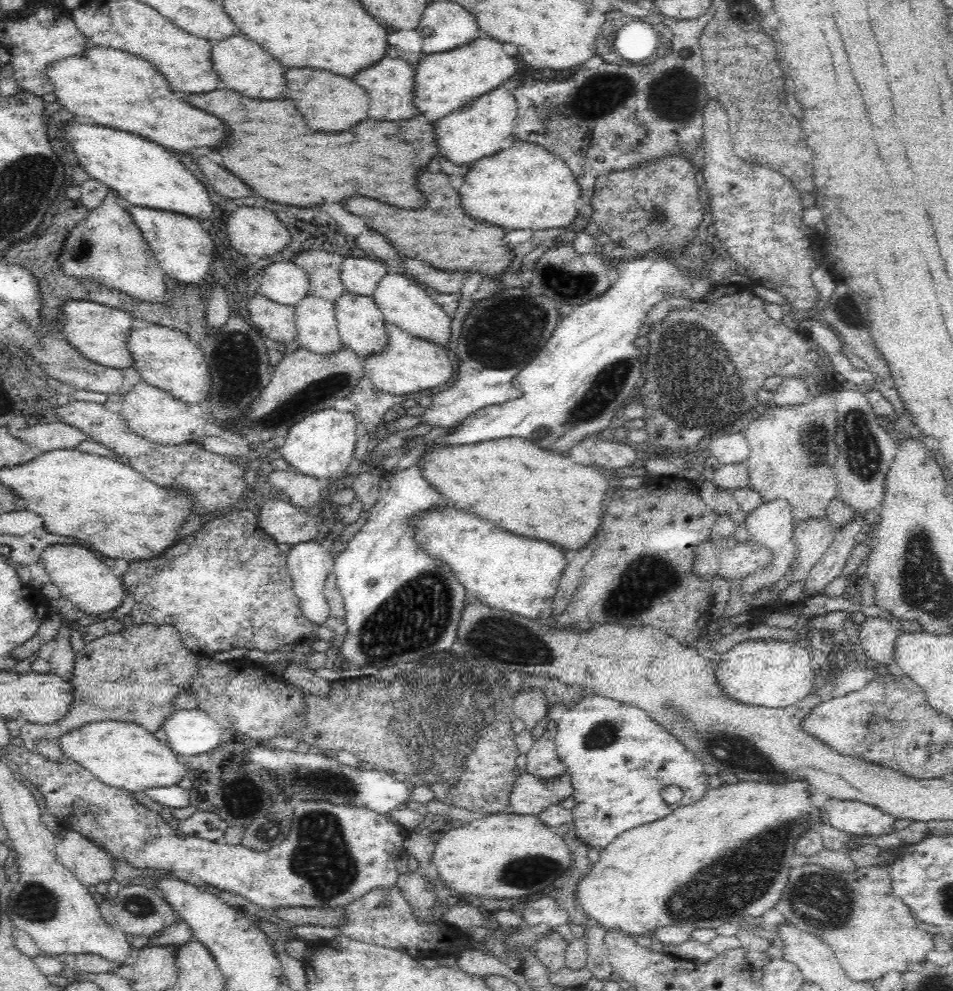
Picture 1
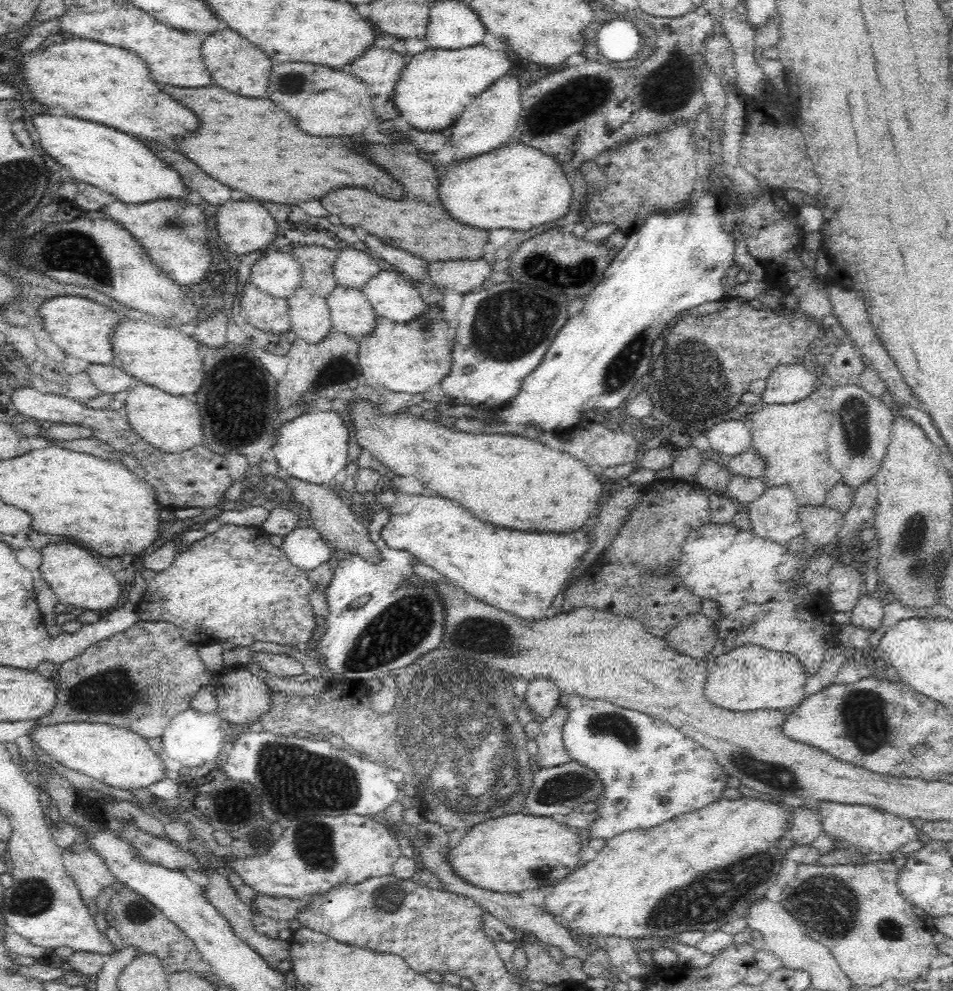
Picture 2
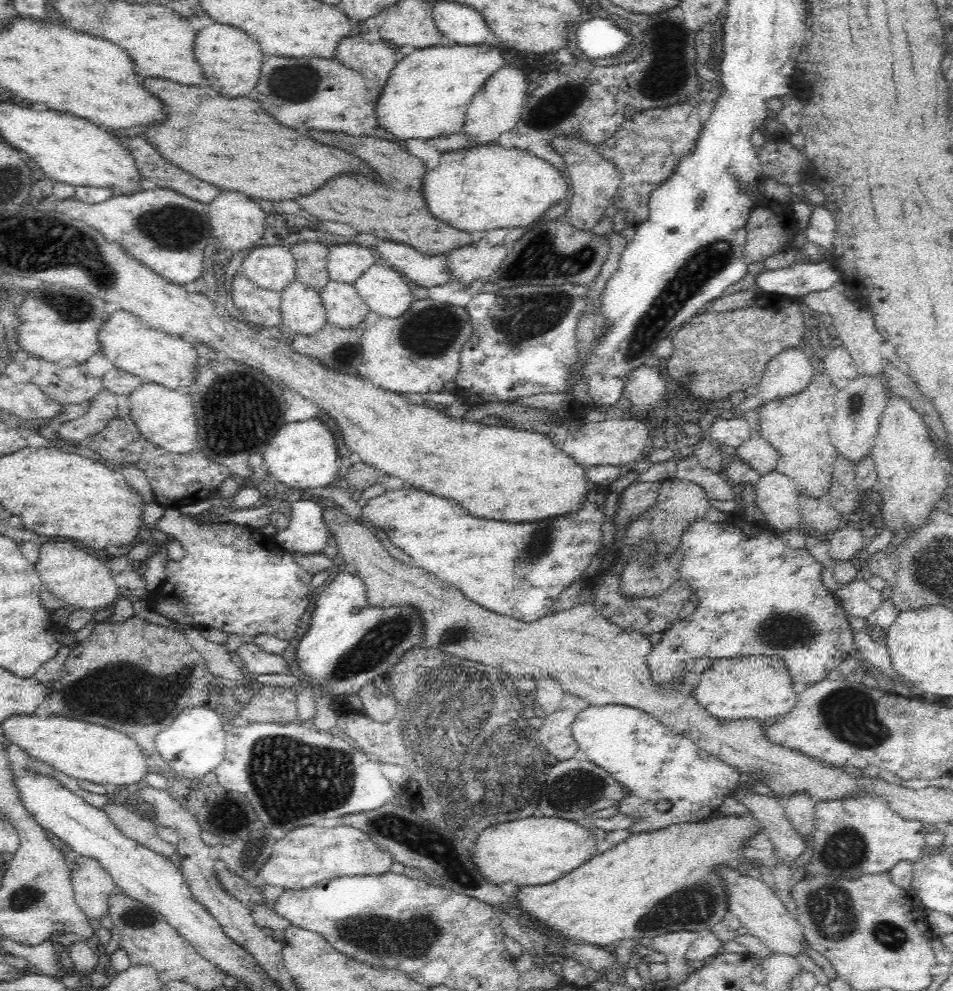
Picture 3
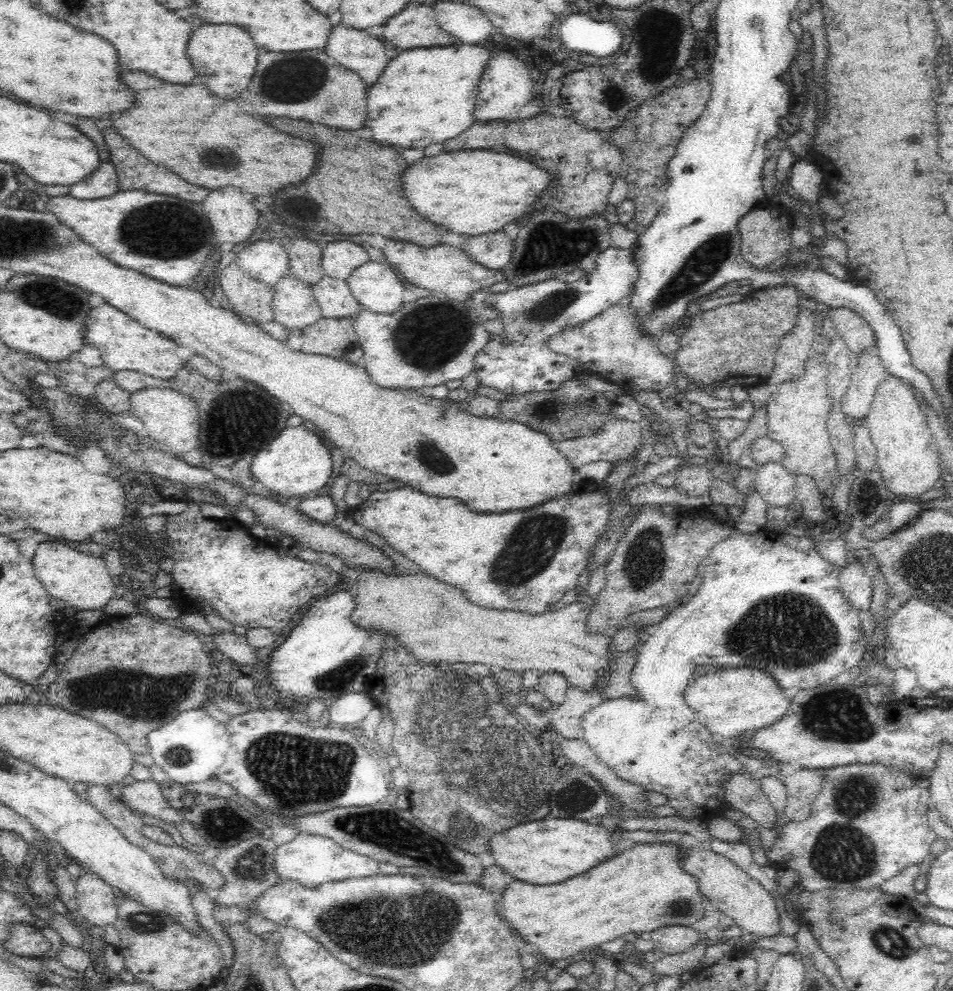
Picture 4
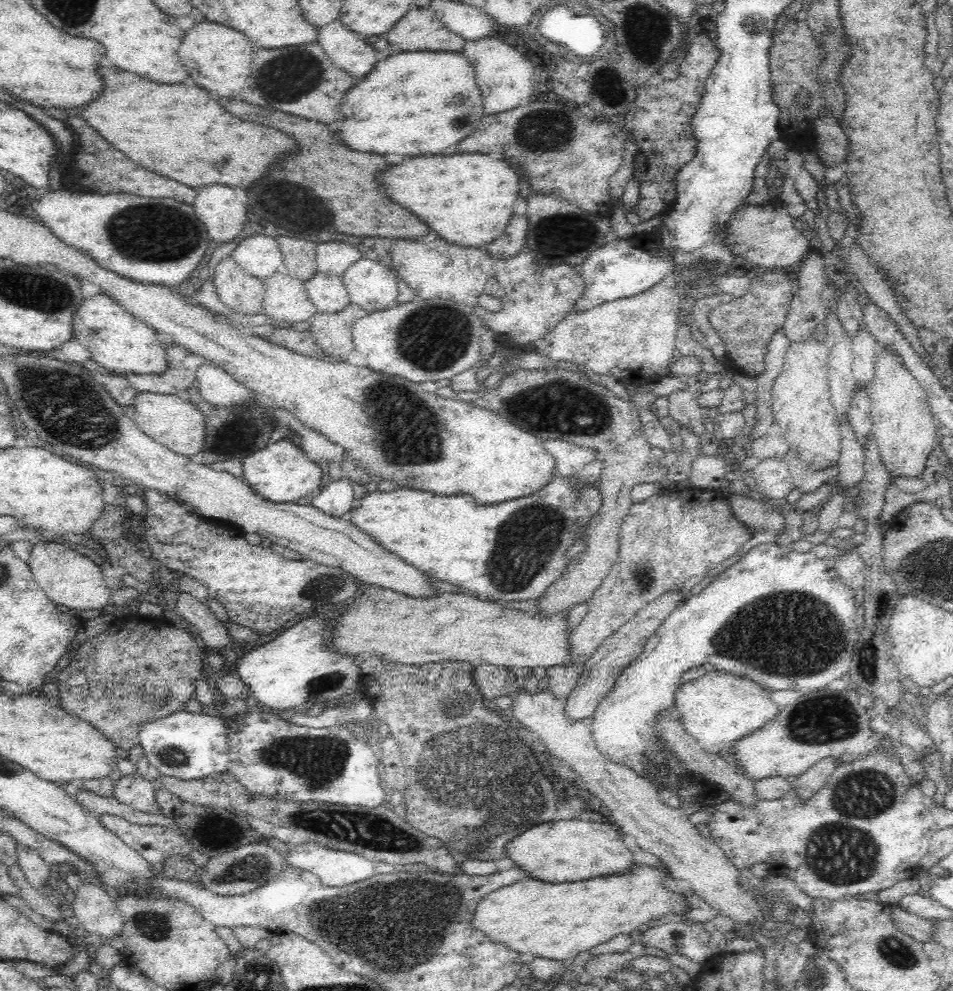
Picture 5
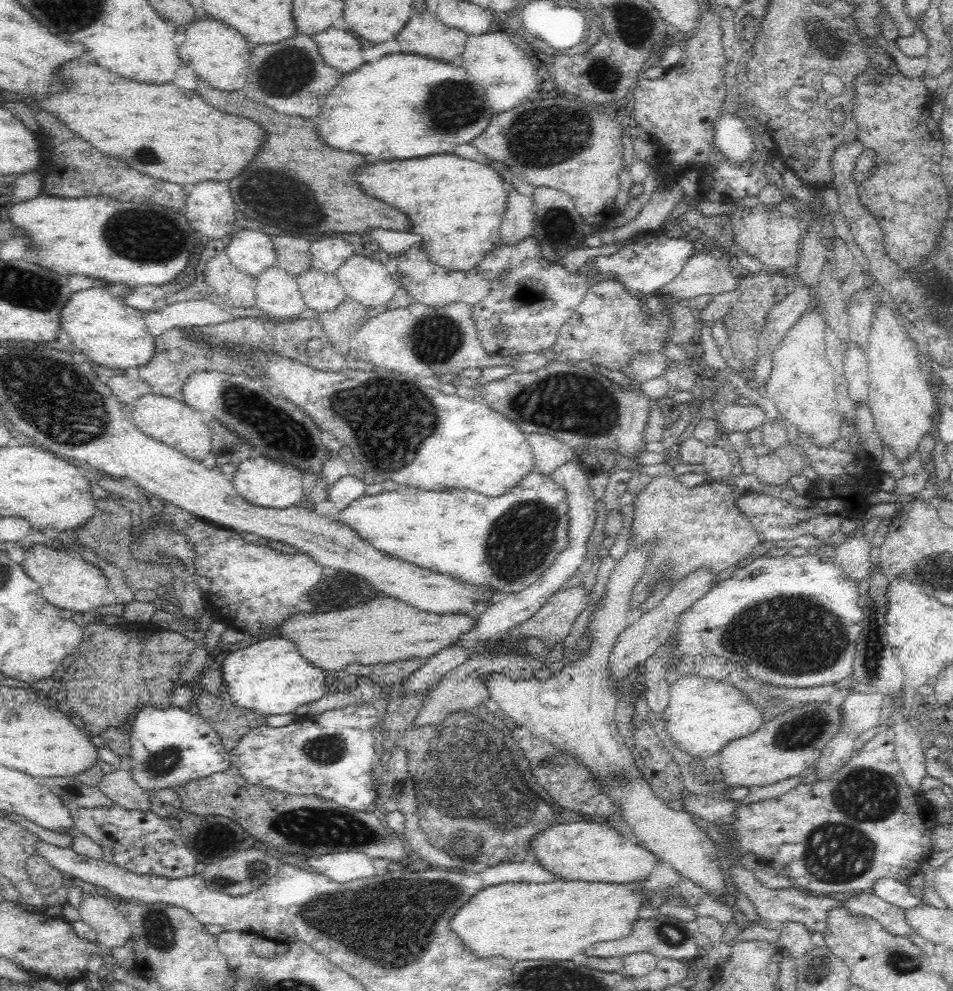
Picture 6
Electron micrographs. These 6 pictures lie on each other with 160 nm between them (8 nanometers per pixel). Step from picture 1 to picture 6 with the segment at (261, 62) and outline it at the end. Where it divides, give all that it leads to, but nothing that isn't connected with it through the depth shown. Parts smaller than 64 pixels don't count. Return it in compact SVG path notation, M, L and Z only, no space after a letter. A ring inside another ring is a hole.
M216 20L196 22L186 30L186 40L178 50L180 50L182 62L186 66L190 66L194 70L194 74L200 76L204 82L208 82L212 88L241 93L246 86L250 66L250 50L248 50L248 44L244 42L244 38L234 28L230 28L222 22L216 22ZM184 50L202 50L202 52L184 52ZM236 50L244 50L244 52L236 52Z

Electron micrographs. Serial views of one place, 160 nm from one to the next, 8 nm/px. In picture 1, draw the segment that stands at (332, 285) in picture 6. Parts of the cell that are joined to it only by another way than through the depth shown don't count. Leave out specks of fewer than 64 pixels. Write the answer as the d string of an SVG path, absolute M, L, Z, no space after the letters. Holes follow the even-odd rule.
M350 292L333 302L341 342L349 346L357 356L378 354L388 342L382 311L371 297Z

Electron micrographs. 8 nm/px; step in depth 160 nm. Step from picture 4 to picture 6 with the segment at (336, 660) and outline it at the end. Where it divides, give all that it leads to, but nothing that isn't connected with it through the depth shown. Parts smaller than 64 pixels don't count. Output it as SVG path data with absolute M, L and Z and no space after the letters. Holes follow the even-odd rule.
M268 638L229 653L222 662L220 678L235 708L264 717L295 714L299 706L320 700L333 687L331 675L304 661L297 647L282 638Z

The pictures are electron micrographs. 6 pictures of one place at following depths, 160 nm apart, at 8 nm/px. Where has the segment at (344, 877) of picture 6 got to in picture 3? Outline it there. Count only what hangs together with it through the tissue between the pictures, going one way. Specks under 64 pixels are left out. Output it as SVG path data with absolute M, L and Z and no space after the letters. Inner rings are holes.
M304 826L288 831L284 838L277 840L272 854L259 870L259 878L271 887L302 890L332 878L384 874L392 863L390 853L378 850L368 835L354 828Z

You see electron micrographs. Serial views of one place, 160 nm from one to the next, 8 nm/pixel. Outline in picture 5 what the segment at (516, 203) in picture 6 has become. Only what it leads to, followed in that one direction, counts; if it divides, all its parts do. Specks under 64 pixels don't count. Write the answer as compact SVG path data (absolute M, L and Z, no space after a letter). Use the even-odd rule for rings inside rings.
M516 214L511 218L512 222L508 224L503 236L484 247L494 258L510 258L525 248L525 237L529 232L528 218Z

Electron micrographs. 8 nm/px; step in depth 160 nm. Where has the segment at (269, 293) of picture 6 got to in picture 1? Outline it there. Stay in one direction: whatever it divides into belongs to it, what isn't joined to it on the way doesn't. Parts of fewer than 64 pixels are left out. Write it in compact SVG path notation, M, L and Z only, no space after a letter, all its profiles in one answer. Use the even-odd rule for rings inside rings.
M308 294L294 308L295 338L301 346L314 354L332 354L340 348L342 342L332 302Z

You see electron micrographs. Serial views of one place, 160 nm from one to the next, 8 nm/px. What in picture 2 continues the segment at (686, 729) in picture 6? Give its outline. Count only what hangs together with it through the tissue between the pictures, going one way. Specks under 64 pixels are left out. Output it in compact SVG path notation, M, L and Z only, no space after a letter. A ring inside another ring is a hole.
M742 646L711 660L703 691L713 706L731 712L792 710L806 698L806 680L807 675L796 655L773 652L760 646Z

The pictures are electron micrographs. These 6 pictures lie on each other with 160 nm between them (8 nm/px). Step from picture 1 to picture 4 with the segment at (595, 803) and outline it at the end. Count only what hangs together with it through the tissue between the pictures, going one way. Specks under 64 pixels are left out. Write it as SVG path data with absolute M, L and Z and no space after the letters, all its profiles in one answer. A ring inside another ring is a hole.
M758 531L753 535L744 535L740 532L734 533L726 540L719 542L719 545L709 550L708 556L700 563L697 574L703 576L703 582L690 600L680 604L677 609L659 622L655 627L654 634L644 641L637 654L636 665L633 667L629 682L636 694L632 697L612 698L603 701L596 708L592 708L584 714L580 721L580 737L586 739L589 747L597 754L597 757L616 775L630 782L641 785L646 791L663 794L668 797L669 805L676 808L682 818L697 818L701 822L709 822L714 817L720 817L722 806L724 806L725 784L732 774L745 773L744 766L731 755L726 746L719 742L715 735L710 734L702 723L696 721L697 713L692 711L683 698L685 687L693 671L699 667L708 667L710 670L722 668L738 668L748 666L757 670L766 671L774 678L778 687L782 690L796 688L799 690L810 690L817 686L833 683L836 678L846 671L856 672L858 664L863 660L866 648L860 644L860 626L863 623L863 616L852 606L838 587L838 576L841 567L824 560L816 549L800 551L790 547L782 541L773 531Z

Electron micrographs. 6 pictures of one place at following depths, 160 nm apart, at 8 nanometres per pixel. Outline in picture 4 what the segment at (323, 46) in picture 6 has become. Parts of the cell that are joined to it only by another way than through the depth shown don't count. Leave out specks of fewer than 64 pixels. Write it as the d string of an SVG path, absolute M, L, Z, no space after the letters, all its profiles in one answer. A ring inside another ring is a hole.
M344 23L332 25L324 51L334 63L356 73L367 87L372 86L380 78L389 60L384 55L385 48L380 40L370 36L365 30L348 28Z

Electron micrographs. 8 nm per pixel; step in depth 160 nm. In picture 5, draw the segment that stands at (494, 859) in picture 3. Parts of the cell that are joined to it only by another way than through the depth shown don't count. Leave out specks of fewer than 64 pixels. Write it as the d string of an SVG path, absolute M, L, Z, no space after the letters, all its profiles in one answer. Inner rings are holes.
M560 818L534 826L519 834L505 846L514 864L521 866L530 877L542 882L580 882L591 878L623 875L634 866L632 852L623 842L616 826Z

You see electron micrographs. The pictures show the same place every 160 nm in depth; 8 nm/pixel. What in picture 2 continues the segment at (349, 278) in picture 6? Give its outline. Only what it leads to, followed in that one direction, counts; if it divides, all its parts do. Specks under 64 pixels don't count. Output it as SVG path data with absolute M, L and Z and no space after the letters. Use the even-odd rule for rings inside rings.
M380 270L360 289L376 315L404 323L426 310L418 290L398 271Z

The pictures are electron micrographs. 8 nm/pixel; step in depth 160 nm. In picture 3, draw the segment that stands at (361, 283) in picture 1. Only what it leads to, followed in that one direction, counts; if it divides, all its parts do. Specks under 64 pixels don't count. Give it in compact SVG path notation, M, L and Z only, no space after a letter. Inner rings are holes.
M341 244L329 247L326 270L329 280L352 284L364 270L379 261L374 249L358 244Z

